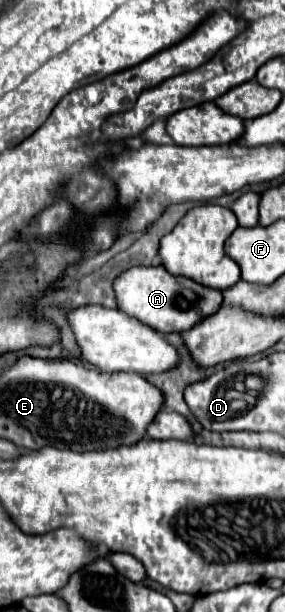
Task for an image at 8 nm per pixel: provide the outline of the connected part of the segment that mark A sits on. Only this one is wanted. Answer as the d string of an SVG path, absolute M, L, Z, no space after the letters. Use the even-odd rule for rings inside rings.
M136 265L126 269L116 277L114 293L120 311L142 323L148 323L154 331L160 333L174 333L174 331L180 333L184 329L190 329L202 317L216 313L222 303L222 291L206 289L194 281L188 281L186 277L172 277L170 273L166 273L162 265L160 267ZM204 301L206 301L206 309L204 309Z

